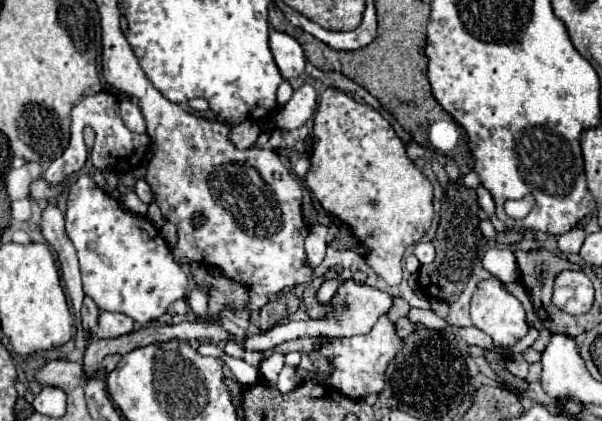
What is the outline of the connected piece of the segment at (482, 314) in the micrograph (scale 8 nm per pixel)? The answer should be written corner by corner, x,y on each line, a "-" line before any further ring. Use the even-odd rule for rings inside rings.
487,278
487,280
479,282
479,286
473,294
473,302
471,302
471,320
479,330
487,332
493,338
493,342
499,346
513,346
529,330
521,302
515,296
511,296
509,292
505,292
497,278

